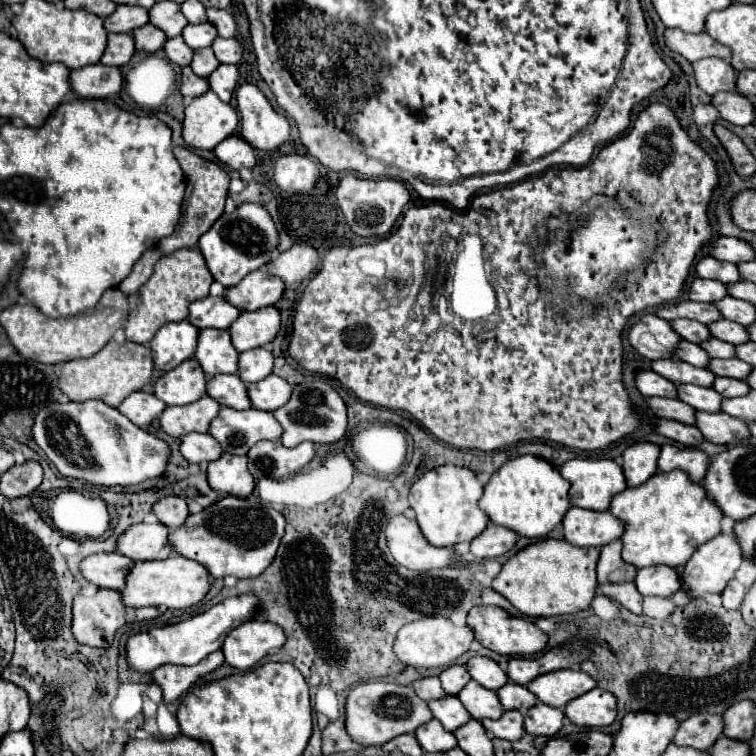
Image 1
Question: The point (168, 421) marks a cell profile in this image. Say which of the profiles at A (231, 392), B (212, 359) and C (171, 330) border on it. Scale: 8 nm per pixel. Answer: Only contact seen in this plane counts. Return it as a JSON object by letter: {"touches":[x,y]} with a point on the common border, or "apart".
{"A":{"touches":[214,399]},"B":"apart","C":"apart"}

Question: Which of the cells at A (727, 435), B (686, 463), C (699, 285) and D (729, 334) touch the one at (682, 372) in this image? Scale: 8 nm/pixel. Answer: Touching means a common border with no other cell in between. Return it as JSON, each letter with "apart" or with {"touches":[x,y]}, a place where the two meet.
{"A":"apart","B":"apart","C":"apart","D":"apart"}

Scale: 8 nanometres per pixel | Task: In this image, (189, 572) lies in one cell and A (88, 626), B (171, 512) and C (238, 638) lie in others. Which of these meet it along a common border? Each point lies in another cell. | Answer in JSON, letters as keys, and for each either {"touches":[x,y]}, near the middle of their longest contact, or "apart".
{"A":{"touches":[136,607]},"B":"apart","C":"apart"}

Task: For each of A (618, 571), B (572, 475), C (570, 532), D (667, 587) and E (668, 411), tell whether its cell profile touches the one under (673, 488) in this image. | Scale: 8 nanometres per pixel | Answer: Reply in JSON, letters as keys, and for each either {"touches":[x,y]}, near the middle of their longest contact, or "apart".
{"A":{"touches":[623,558]},"B":{"touches":[614,495]},"C":{"touches":[618,519]},"D":{"touches":[658,565]},"E":"apart"}

